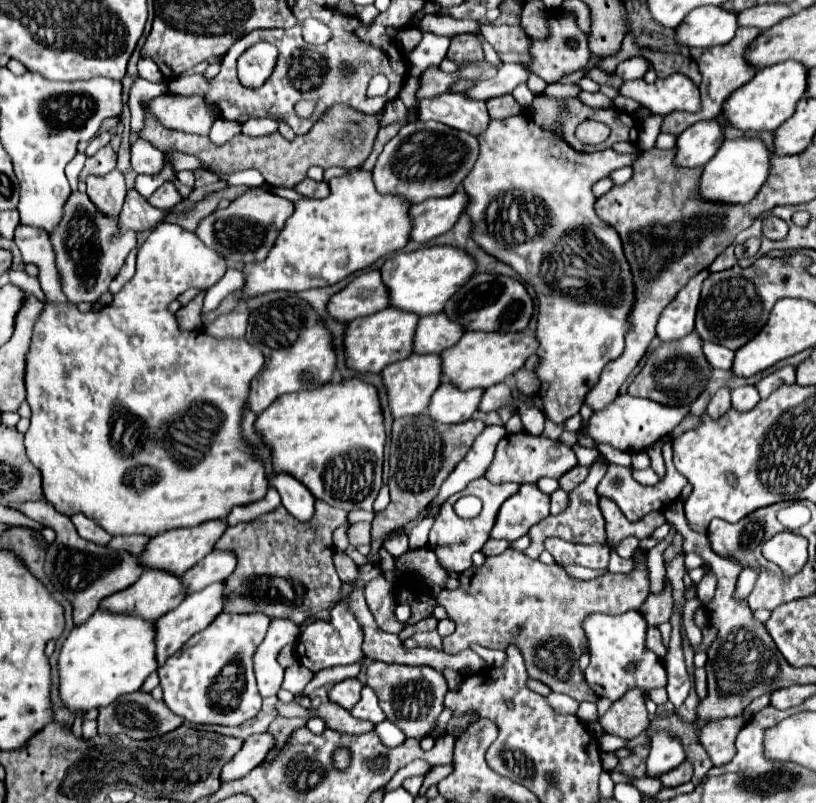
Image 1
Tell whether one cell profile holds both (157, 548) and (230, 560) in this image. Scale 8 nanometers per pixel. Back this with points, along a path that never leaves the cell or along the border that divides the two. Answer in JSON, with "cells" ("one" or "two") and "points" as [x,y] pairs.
{"cells":"two","points":[[180,577],[188,569],[194,567],[196,563],[202,561],[213,550]]}

